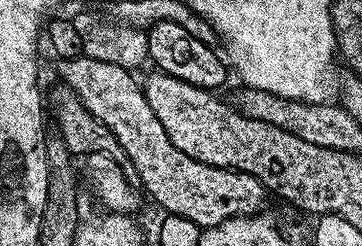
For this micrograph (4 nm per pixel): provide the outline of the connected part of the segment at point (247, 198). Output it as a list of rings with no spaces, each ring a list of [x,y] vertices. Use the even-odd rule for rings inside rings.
[[[85,55],[62,59],[57,64],[58,73],[63,77],[61,80],[72,87],[80,103],[84,103],[84,107],[88,107],[88,111],[92,111],[108,131],[112,131],[119,150],[123,154],[126,152],[131,167],[138,172],[147,195],[160,208],[166,209],[162,211],[192,219],[192,223],[201,229],[211,229],[229,217],[245,217],[261,210],[258,208],[268,198],[268,191],[252,175],[200,163],[184,155],[184,151],[168,139],[168,131],[164,131],[152,107],[148,107],[143,86],[131,70],[116,67],[116,63],[100,63],[100,59]]]

